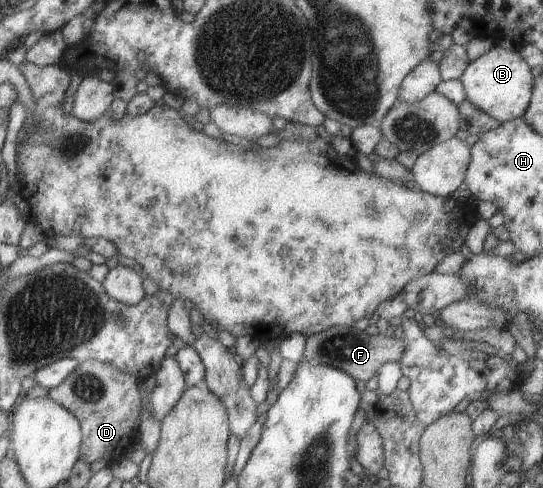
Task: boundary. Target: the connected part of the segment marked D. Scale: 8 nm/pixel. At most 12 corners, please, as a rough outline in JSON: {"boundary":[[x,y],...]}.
{"boundary":[[81,361],[48,397],[77,419],[78,460],[124,460],[139,379]]}

